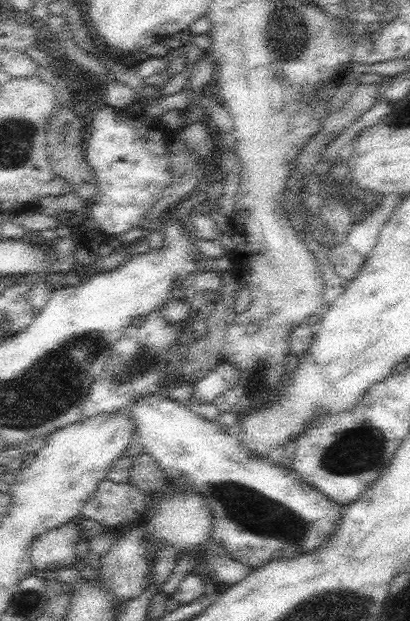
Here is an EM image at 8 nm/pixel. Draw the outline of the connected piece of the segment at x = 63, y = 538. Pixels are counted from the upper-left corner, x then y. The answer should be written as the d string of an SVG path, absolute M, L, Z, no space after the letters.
M65 522L41 534L37 540L33 540L29 548L33 570L57 572L69 568L77 560L75 546L83 538L85 538L85 526L77 526L75 522Z

